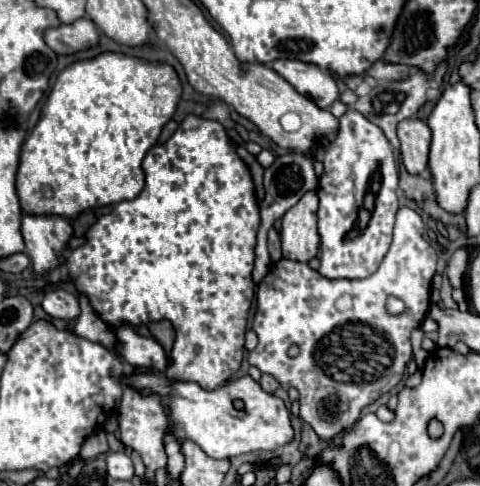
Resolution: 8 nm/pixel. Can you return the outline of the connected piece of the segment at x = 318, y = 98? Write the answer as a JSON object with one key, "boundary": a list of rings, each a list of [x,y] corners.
{"boundary":[[[275,60],[271,68],[283,76],[299,94],[313,100],[319,108],[329,108],[339,98],[335,78],[315,64],[301,60]]]}

